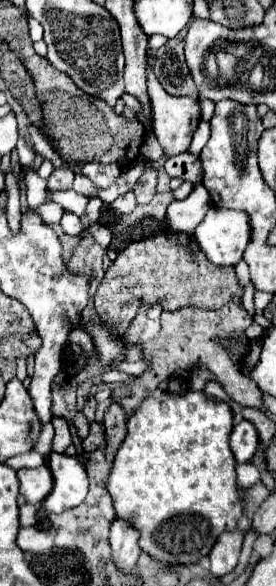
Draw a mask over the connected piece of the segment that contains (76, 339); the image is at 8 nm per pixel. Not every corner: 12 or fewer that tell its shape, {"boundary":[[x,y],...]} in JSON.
{"boundary":[[81,328],[69,335],[88,358],[93,357],[93,342]]}

